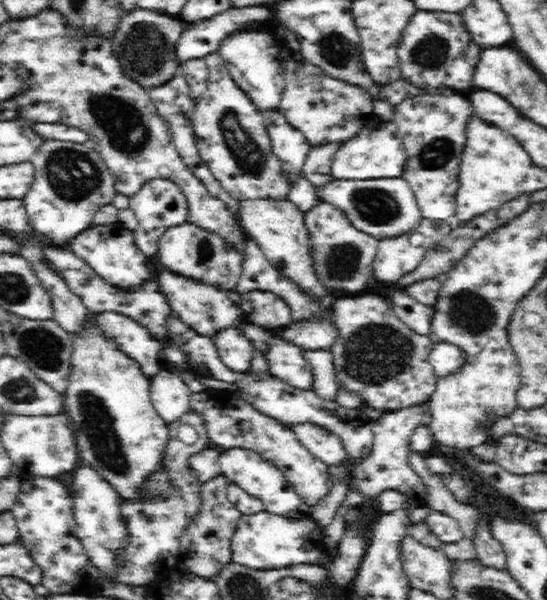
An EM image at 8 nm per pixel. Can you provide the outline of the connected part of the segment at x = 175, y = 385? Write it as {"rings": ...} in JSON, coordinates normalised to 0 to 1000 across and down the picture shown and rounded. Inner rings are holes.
{"rings":[[[296,615],[274,633],[276,670],[305,705],[327,700],[349,682],[355,653],[318,618]]]}

